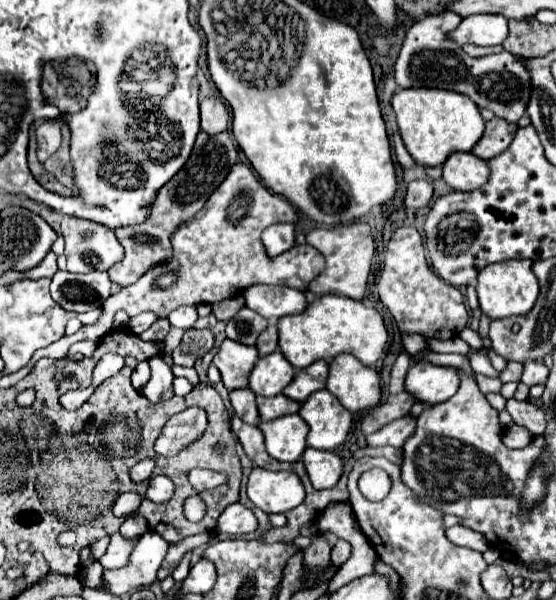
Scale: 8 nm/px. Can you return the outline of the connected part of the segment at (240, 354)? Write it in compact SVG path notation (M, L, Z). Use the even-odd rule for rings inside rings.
M226 339L220 345L212 363L220 369L226 389L236 391L236 389L248 389L248 373L254 369L256 361L258 361L256 347L248 347L238 341Z

